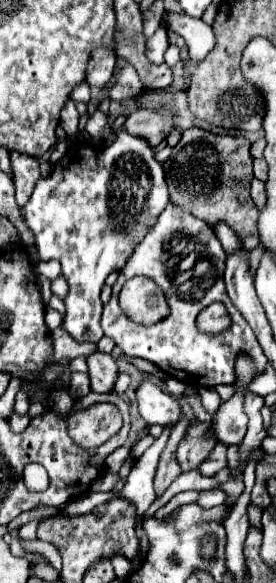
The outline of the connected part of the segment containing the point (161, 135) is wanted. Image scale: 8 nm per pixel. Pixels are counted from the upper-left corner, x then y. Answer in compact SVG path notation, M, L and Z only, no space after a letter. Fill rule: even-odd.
M138 109L126 115L124 129L134 137L144 137L148 145L156 147L166 139L172 129L172 113L170 111L154 111L154 109Z

